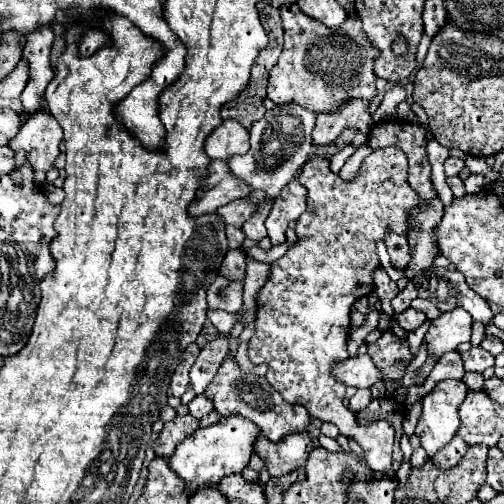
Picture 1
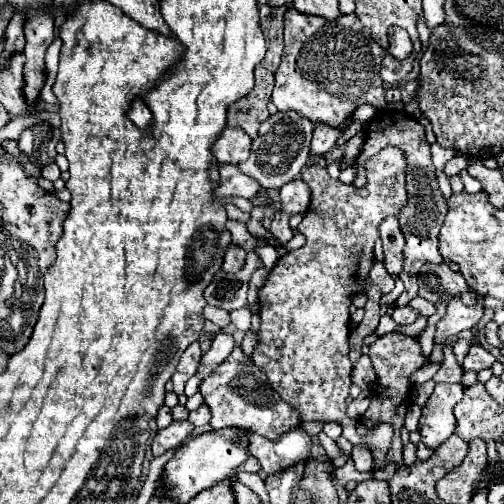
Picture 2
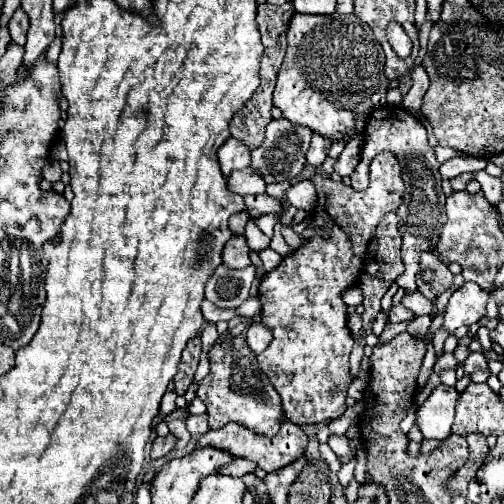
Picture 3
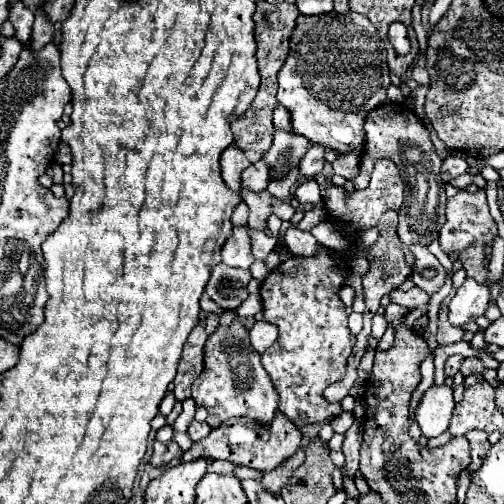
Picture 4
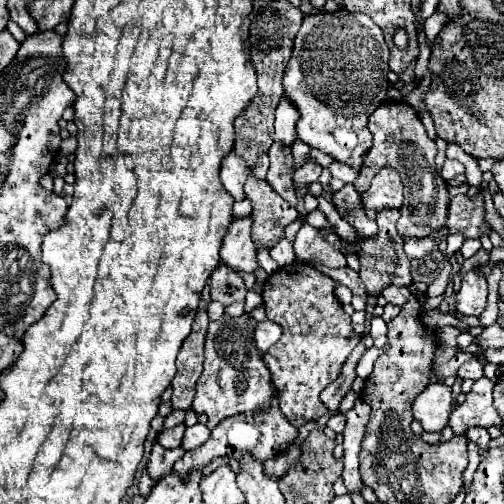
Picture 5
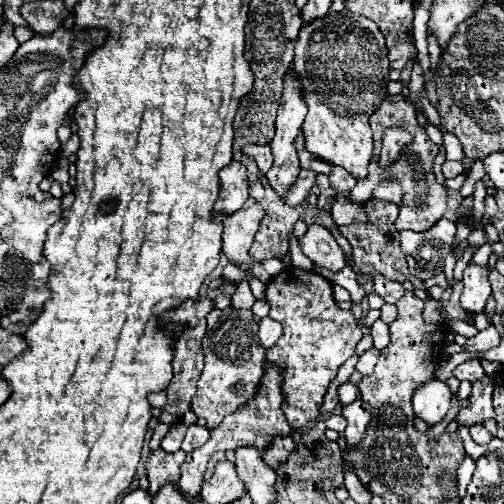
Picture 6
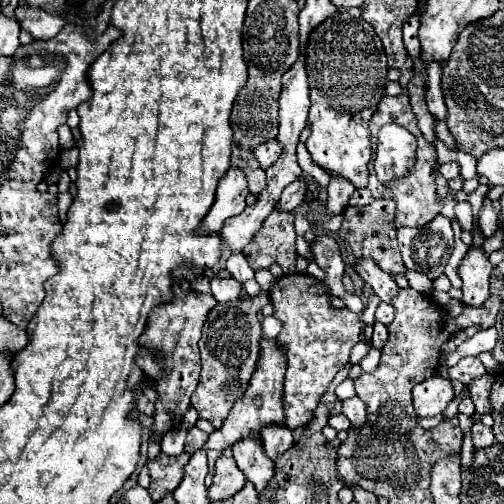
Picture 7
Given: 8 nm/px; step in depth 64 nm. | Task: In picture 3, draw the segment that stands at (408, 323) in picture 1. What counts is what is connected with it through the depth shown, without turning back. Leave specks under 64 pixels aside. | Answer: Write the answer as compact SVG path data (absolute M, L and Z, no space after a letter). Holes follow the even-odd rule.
M396 304L388 310L388 322L404 322L404 320L412 320L412 318L414 318L412 310L404 308L402 304Z

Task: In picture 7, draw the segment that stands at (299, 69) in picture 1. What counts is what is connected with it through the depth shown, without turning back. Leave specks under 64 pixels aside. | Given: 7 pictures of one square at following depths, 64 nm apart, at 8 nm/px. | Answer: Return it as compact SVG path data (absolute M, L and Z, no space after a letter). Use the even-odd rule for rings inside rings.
M338 14L334 18L328 18L310 34L310 42L306 50L306 70L308 70L310 90L312 90L310 94L312 106L308 116L312 134L306 140L306 148L312 156L312 162L324 168L332 176L342 176L350 180L356 188L366 188L368 160L372 158L368 122L376 112L380 98L384 96L384 82L388 74L388 62L378 34L366 20L354 18L350 14Z

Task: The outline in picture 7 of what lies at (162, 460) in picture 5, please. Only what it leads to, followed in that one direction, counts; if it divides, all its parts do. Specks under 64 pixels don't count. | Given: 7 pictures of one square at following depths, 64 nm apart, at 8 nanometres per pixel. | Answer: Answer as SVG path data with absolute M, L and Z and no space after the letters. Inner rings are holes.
M184 452L180 456L168 456L168 454L160 454L158 460L150 462L150 476L152 476L152 484L148 488L150 498L156 502L160 500L160 496L164 496L164 492L174 492L182 480L184 474L184 464L188 464L190 454Z

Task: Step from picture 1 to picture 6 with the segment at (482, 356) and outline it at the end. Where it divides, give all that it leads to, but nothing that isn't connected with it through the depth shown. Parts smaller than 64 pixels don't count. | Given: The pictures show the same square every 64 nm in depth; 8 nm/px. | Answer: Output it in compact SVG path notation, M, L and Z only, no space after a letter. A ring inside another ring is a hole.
M472 358L472 360L466 360L462 364L458 364L452 372L458 380L468 380L468 382L474 382L474 380L480 380L484 376L484 368L480 364L480 360Z

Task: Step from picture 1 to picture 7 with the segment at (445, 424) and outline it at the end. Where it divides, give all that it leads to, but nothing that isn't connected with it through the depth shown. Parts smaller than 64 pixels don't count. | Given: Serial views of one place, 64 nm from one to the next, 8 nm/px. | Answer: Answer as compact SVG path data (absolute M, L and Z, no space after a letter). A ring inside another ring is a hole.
M440 374L420 382L412 390L412 404L418 416L436 416L446 410L454 398L452 382Z

